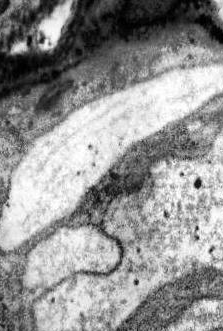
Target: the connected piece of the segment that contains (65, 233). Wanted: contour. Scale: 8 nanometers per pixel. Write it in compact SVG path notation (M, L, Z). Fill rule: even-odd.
M61 224L55 228L55 232L41 238L27 254L27 264L21 274L21 284L29 290L43 286L53 288L61 280L71 278L79 272L95 272L95 274L107 274L111 272L117 262L121 260L121 244L115 238L109 238L101 226L97 224L81 224L81 226L69 226Z

